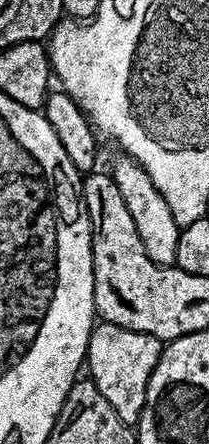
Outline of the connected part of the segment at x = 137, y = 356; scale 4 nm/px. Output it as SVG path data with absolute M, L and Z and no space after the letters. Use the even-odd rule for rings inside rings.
M107 322L97 323L92 329L86 357L87 375L96 383L98 390L102 390L102 398L106 398L106 402L118 410L118 418L122 418L126 425L135 425L140 419L150 374L154 374L154 366L160 360L161 351L162 342L158 338L138 330Z

